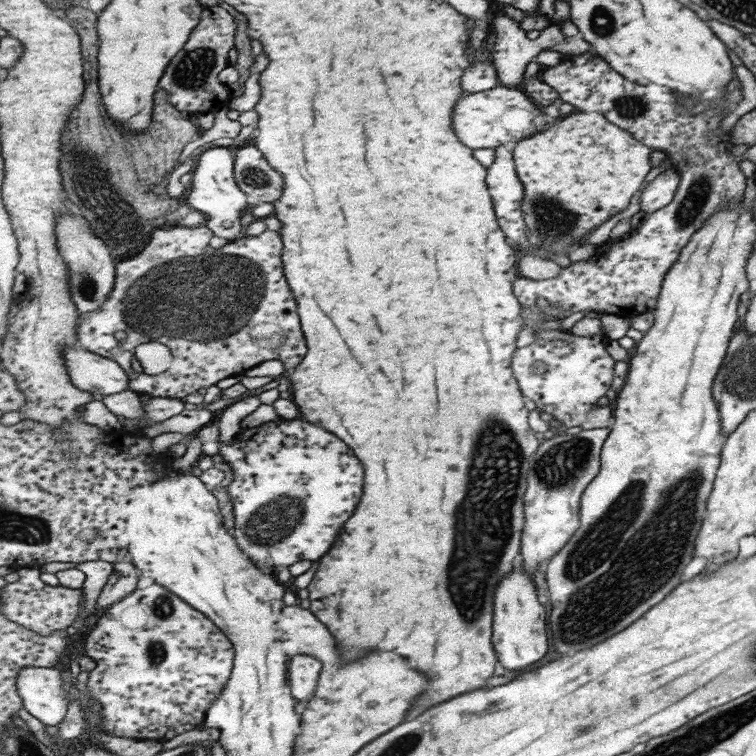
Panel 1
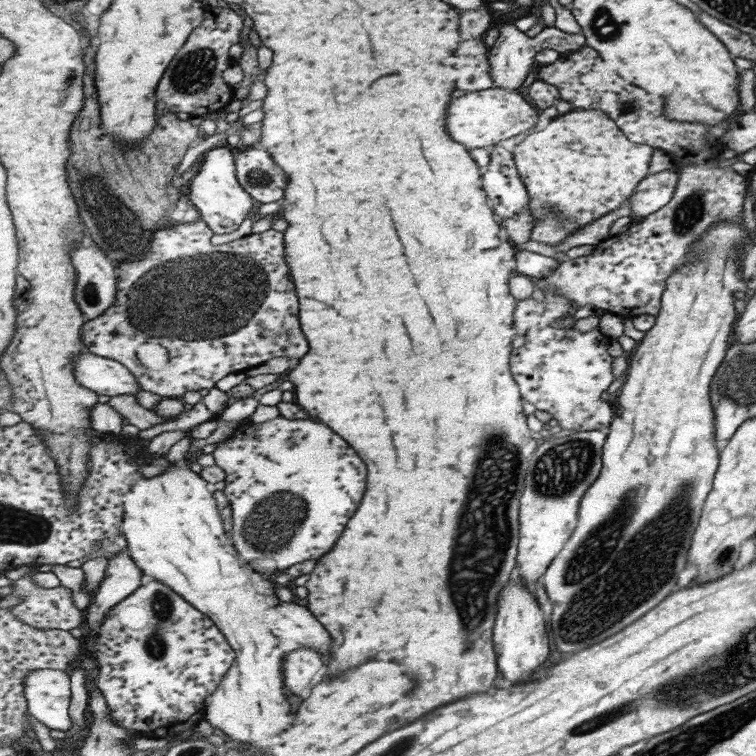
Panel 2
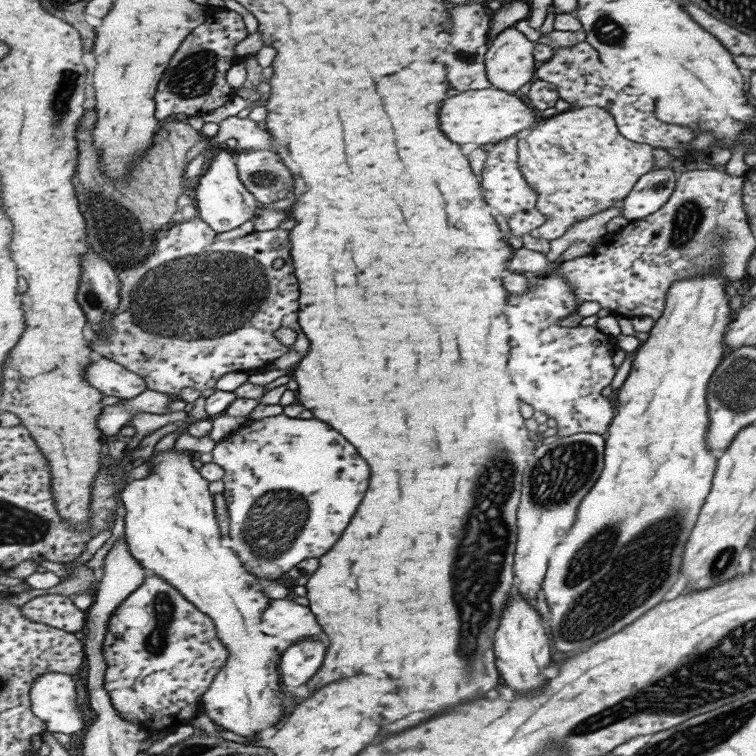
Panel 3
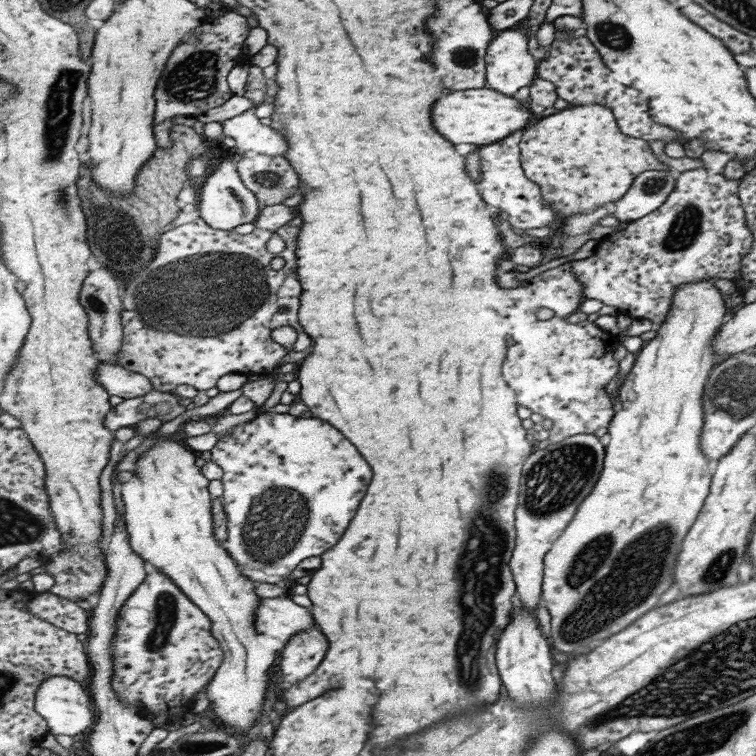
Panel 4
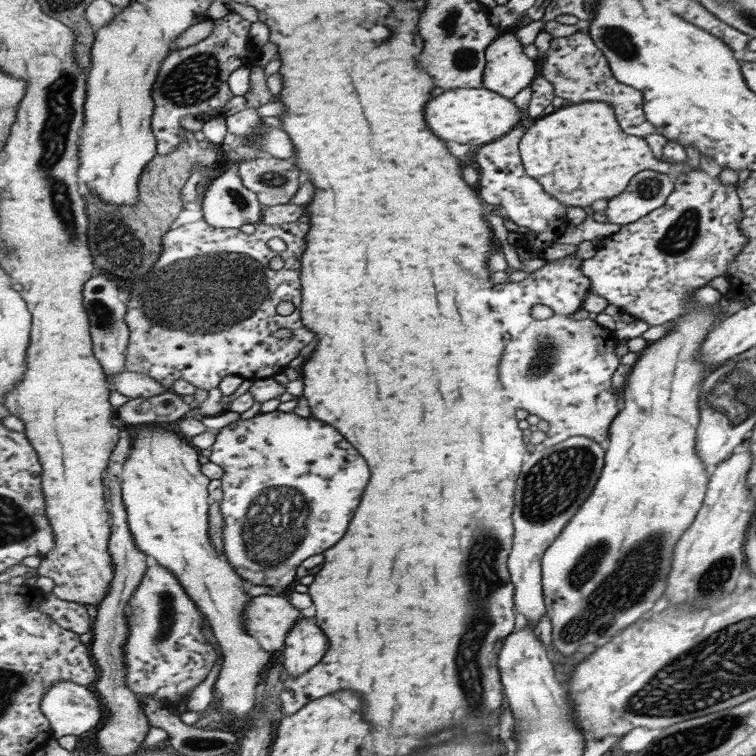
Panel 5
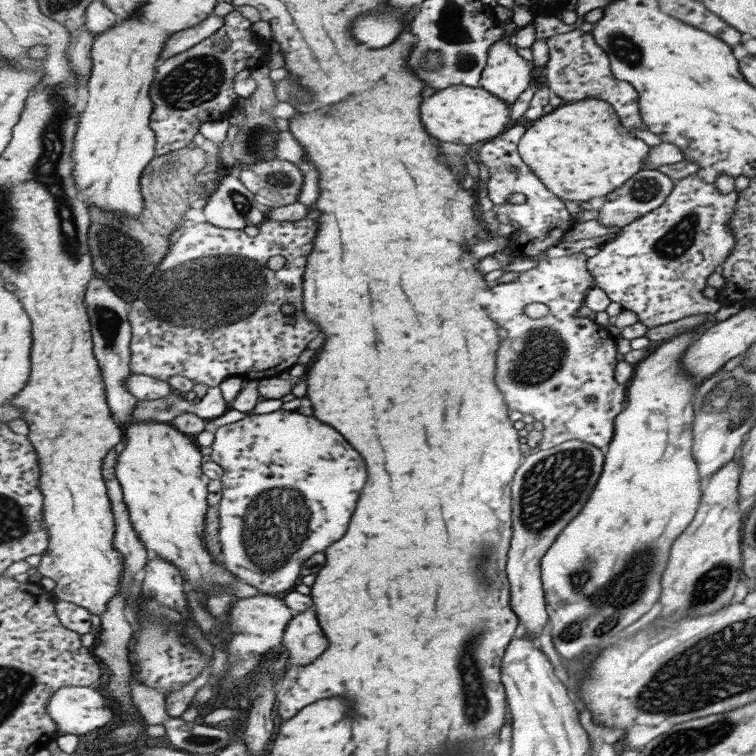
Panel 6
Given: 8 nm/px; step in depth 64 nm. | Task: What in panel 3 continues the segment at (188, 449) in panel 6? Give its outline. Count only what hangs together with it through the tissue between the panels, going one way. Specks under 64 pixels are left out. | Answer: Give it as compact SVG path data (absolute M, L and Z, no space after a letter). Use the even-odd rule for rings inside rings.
M171 447L155 457L151 456L153 467L147 477L127 483L121 494L126 509L125 537L133 556L145 569L153 570L154 575L177 587L198 610L204 611L213 619L215 631L232 656L221 674L217 674L217 682L213 682L212 688L205 693L205 714L218 729L225 729L247 738L259 734L268 726L274 727L281 719L283 722L289 720L289 716L285 716L283 712L283 706L279 704L283 692L280 664L285 646L277 644L275 638L263 634L261 630L261 616L273 602L273 598L265 594L267 582L250 574L231 547L221 546L223 534L220 520L217 518L216 499L210 489L209 479L200 473L200 469L197 470L193 466L194 458L192 453L177 452Z

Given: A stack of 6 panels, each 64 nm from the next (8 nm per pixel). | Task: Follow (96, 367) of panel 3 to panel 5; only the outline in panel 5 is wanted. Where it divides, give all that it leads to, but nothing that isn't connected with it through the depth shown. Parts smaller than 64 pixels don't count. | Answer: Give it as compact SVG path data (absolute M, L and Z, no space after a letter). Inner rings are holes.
M125 370L115 376L107 376L110 387L120 390L121 394L133 398L151 398L167 392L167 387L162 382L157 381L147 372L138 373L137 371Z

